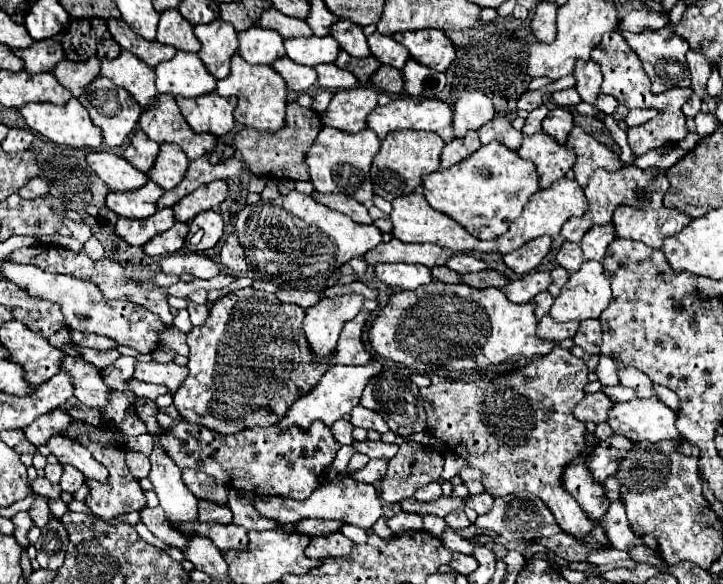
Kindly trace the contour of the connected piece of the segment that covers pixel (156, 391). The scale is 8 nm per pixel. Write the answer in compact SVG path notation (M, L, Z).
M131 379L129 387L133 389L135 397L147 397L147 399L157 399L159 395L169 393L169 389L165 389L165 385L151 385L151 383L141 383L137 379Z

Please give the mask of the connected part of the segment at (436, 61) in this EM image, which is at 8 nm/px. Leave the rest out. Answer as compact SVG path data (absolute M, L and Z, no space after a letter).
M439 29L397 33L393 39L405 45L417 63L427 65L435 71L447 71L455 59L455 47L451 39Z

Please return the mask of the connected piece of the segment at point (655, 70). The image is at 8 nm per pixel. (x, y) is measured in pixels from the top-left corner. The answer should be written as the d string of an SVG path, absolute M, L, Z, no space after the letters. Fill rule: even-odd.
M669 25L665 29L659 29L657 33L621 33L629 47L639 55L639 59L643 61L645 73L651 79L651 89L653 93L663 93L667 89L675 89L675 87L689 87L689 67L687 67L687 51L689 45L683 37L679 37L673 29L669 29Z

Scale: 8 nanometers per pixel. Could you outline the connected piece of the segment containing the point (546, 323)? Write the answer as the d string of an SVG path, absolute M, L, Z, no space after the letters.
M549 315L543 317L543 321L537 325L537 337L543 341L561 343L563 339L571 339L579 329L577 321L569 321L569 325L557 325Z

